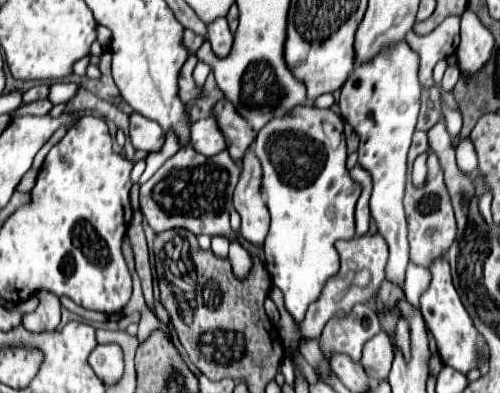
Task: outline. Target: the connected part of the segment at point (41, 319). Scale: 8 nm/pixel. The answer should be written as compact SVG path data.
M37 290L35 294L39 298L39 306L33 314L23 314L21 322L31 332L45 332L55 330L61 322L61 304L59 298L49 290Z

